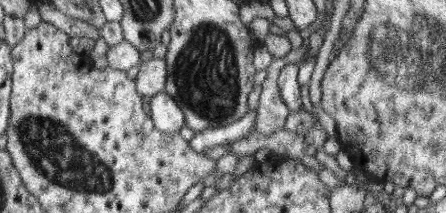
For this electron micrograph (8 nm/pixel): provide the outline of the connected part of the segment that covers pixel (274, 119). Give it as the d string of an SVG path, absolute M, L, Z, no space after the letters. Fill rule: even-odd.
M287 55L273 58L271 64L266 68L267 78L262 84L262 92L254 112L257 118L255 118L253 132L257 131L257 134L261 136L269 137L275 131L283 129L290 114L287 104L281 100L277 76L292 57L293 55Z

